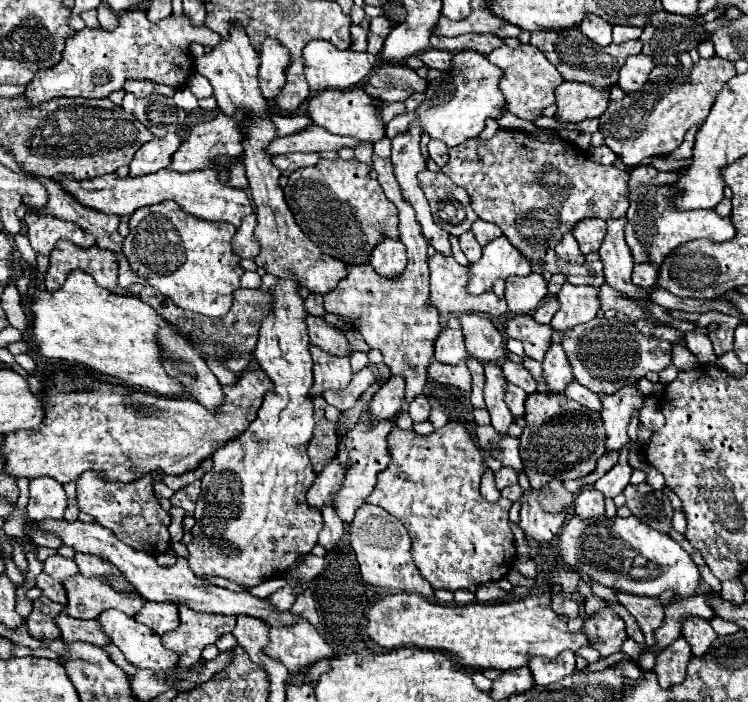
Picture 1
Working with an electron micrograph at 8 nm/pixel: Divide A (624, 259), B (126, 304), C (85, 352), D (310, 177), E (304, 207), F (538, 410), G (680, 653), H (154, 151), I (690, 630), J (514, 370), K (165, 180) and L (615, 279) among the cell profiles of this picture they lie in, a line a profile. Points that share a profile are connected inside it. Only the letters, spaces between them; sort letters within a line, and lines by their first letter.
A L
B C
D E
F
G
H
I
J
K

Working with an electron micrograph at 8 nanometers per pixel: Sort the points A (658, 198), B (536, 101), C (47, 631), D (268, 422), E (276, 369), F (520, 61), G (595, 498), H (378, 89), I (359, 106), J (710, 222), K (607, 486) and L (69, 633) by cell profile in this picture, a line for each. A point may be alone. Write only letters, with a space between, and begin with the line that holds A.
A J
B F
C
D E
G
H
I
K
L

